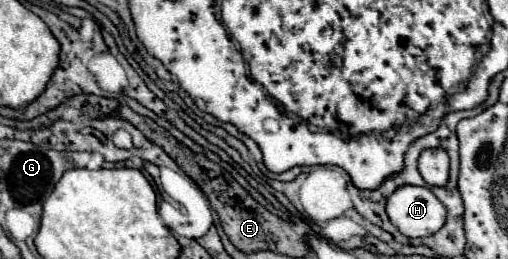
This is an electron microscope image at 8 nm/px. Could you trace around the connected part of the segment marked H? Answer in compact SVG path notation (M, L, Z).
M403 185L387 199L391 223L407 237L427 237L445 225L445 205L429 187Z

